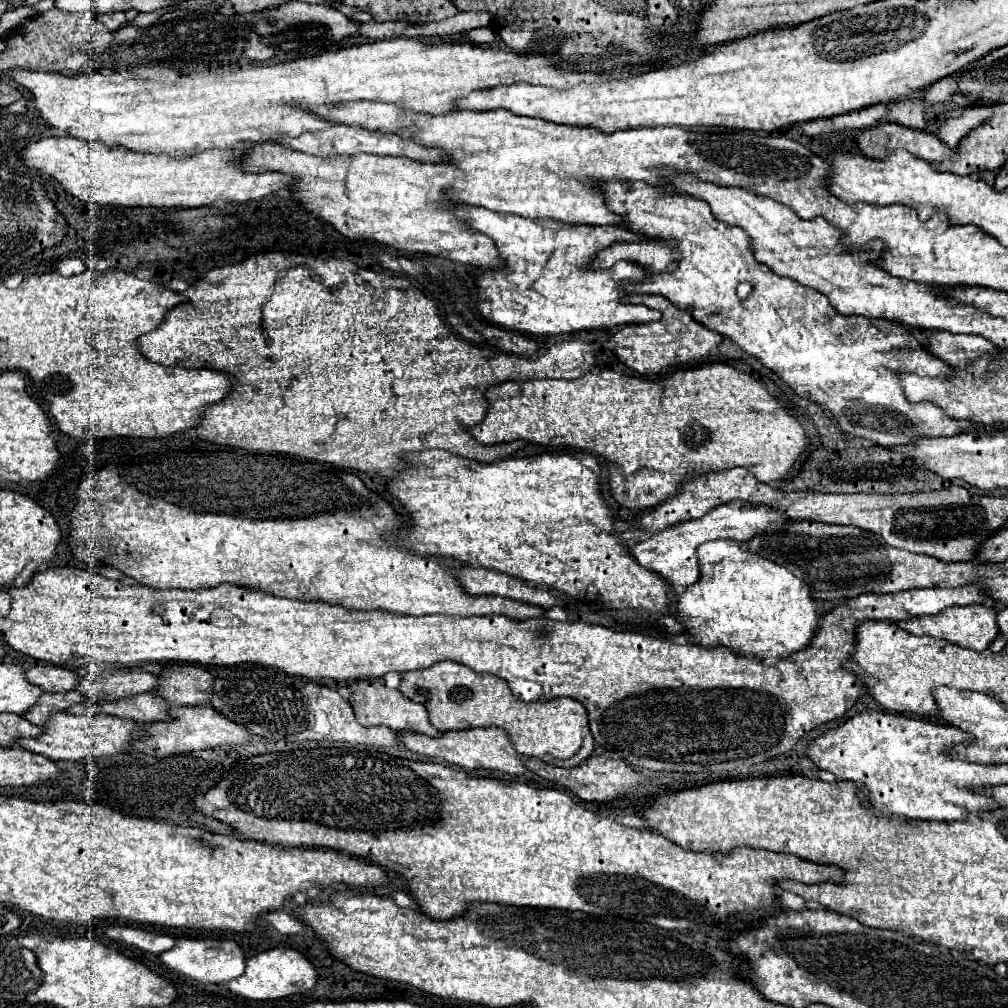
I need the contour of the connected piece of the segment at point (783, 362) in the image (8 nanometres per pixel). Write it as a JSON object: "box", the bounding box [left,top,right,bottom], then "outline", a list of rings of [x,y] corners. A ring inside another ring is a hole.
{"box":[592,181,976,453],"outline":[[[608,181],[604,183],[604,193],[606,205],[626,219],[626,229],[642,233],[646,237],[676,239],[678,245],[676,249],[670,249],[668,245],[652,243],[614,243],[598,253],[596,261],[592,263],[594,269],[612,267],[620,259],[630,259],[652,269],[650,279],[638,285],[628,285],[626,289],[630,289],[632,293],[656,293],[670,299],[674,305],[680,305],[680,309],[690,309],[696,321],[702,321],[702,325],[720,333],[722,337],[730,337],[740,349],[758,357],[766,369],[776,371],[782,381],[792,387],[800,397],[808,397],[828,409],[844,431],[902,453],[912,451],[920,437],[954,437],[964,431],[974,431],[976,423],[972,421],[952,419],[932,403],[908,403],[908,399],[904,397],[900,385],[902,373],[940,377],[952,371],[950,365],[946,365],[938,357],[932,357],[904,325],[886,319],[844,317],[836,313],[836,309],[822,293],[808,289],[796,281],[790,281],[788,277],[780,277],[768,265],[756,261],[752,249],[748,249],[748,235],[740,227],[730,227],[716,219],[708,205],[696,197],[680,195],[674,191],[662,193],[656,187],[650,187],[640,181]],[[676,259],[680,261],[678,269],[672,273],[664,273],[664,269]],[[742,281],[748,281],[754,287],[752,295],[748,295],[746,299],[738,299],[736,295],[736,285]]]}

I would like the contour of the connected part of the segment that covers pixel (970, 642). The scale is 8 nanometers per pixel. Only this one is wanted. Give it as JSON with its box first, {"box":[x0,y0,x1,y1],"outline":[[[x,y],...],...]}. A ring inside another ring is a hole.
{"box":[898,605,998,651],"outline":[[[970,605],[970,607],[948,607],[940,611],[938,615],[926,615],[926,617],[914,617],[908,621],[898,623],[904,631],[912,635],[932,635],[936,639],[946,639],[950,643],[984,651],[990,647],[990,643],[998,637],[998,625],[996,625],[996,611],[992,605]]]}

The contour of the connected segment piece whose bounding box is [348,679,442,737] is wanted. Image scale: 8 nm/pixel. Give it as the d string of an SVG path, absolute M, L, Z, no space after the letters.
M366 679L366 681L356 681L350 685L350 705L356 713L356 719L360 725L364 727L372 727L372 725L384 725L390 727L394 731L412 731L412 733L422 733L422 735L432 735L432 737L440 737L442 733L428 721L428 713L424 709L424 705L410 701L408 697L404 697L400 691L396 689L388 689L384 683L380 683L378 679Z

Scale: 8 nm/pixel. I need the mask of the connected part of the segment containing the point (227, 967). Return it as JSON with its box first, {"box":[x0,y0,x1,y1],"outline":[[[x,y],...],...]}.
{"box":[160,939,244,983],"outline":[[[178,939],[176,945],[160,953],[160,961],[182,977],[198,983],[226,983],[244,973],[244,953],[232,939]]]}

